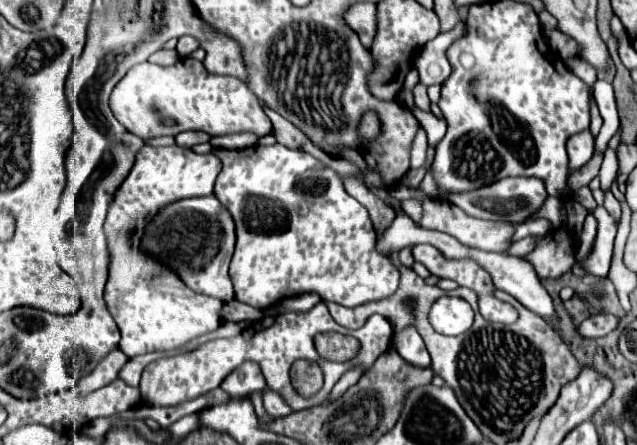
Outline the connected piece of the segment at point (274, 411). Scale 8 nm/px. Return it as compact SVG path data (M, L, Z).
M269 388L263 391L262 399L264 408L273 419L285 417L287 413L291 413L291 409L289 409L289 405L283 401L283 397Z

